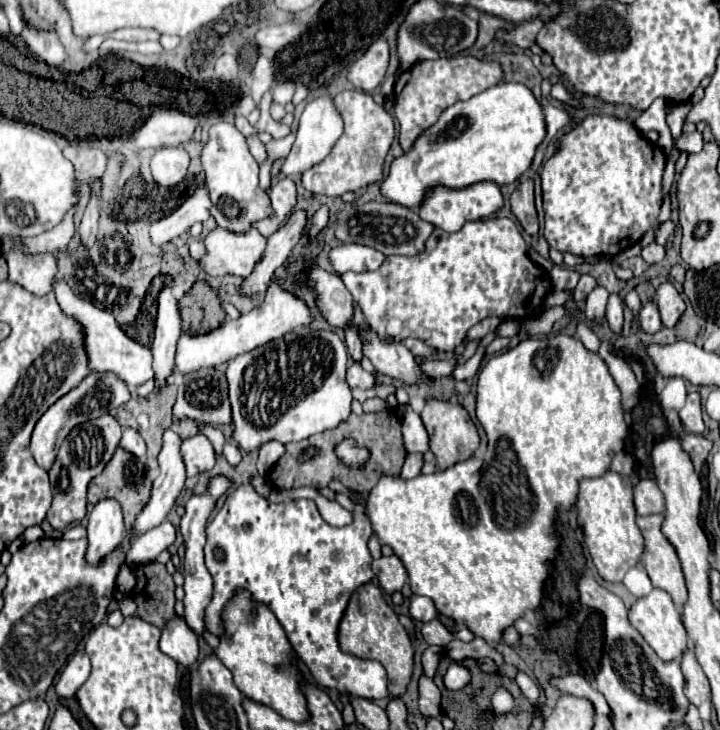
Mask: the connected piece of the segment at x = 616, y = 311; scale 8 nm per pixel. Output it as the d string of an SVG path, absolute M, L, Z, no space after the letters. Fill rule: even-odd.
M612 294L606 306L606 322L610 324L610 330L616 336L622 336L622 324L624 324L624 314L622 314L622 298L618 294Z

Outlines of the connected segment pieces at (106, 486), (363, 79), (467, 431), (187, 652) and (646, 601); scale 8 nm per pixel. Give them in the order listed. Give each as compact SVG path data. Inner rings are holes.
M124 448L116 450L116 454L108 462L108 466L102 470L102 474L98 474L88 486L88 502L90 504L96 504L102 498L116 498L120 502L122 512L124 512L124 522L128 528L128 538L130 538L134 518L146 506L146 502L150 498L150 486L144 482L144 464L140 464L138 458L130 452L126 452Z
M376 40L362 58L358 58L350 70L348 70L348 80L354 84L356 90L364 90L372 94L384 80L386 68L390 60L390 48L388 42Z
M428 400L422 410L422 422L430 434L430 450L436 454L436 462L440 470L454 466L456 462L468 460L480 444L478 430L470 420L468 410L462 404L452 404L448 400Z
M174 614L162 628L160 650L178 664L190 666L198 660L198 634L186 624L182 616Z
M654 588L648 596L644 598L638 598L630 610L628 610L628 620L630 624L642 634L642 638L650 644L650 648L662 658L662 660L674 660L674 658L680 658L684 654L684 650L688 648L688 634L686 634L686 628L682 624L682 618L680 618L680 610L674 606L672 598L660 590L660 588Z

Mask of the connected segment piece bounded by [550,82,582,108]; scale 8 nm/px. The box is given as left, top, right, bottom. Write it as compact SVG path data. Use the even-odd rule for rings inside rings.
M560 82L552 84L552 90L550 90L550 94L552 94L552 98L556 98L556 100L562 100L562 102L568 102L568 104L570 104L570 106L574 106L574 108L582 108L582 106L580 106L580 102L576 102L572 96L568 96L566 88L564 88Z

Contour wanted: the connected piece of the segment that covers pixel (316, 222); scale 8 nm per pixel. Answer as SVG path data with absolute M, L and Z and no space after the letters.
M322 205L320 209L312 216L312 226L310 226L310 236L316 236L329 221L329 209L328 206Z

